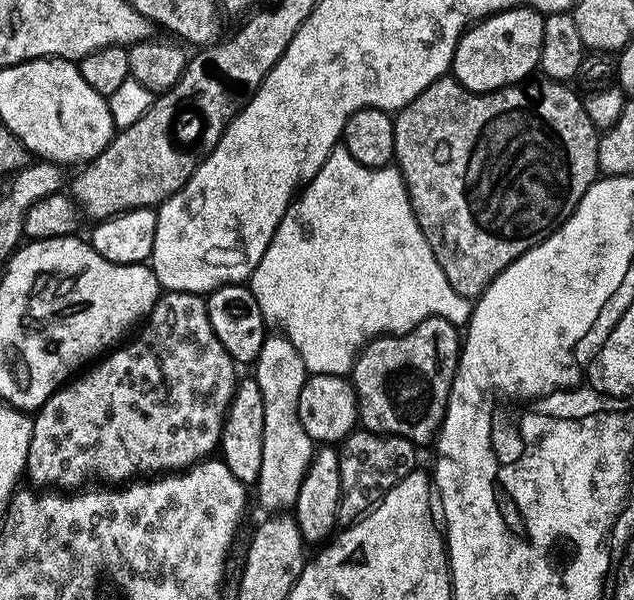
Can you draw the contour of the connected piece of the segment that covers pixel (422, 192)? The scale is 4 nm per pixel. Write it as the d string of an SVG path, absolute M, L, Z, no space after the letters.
M453 77L437 79L427 91L420 93L416 101L397 112L394 128L396 129L396 167L401 171L402 178L406 180L406 190L410 193L410 204L414 206L414 215L418 218L420 229L432 245L432 253L444 269L444 277L460 293L462 299L477 301L520 257L524 257L533 247L538 247L543 241L555 235L563 225L574 216L575 209L584 201L588 189L594 186L600 178L598 169L598 140L600 132L592 125L586 112L583 98L578 97L579 92L573 86L553 81L542 83L527 82L525 85L506 87L503 91L493 91L487 95L475 95L466 87L461 87L458 80Z

